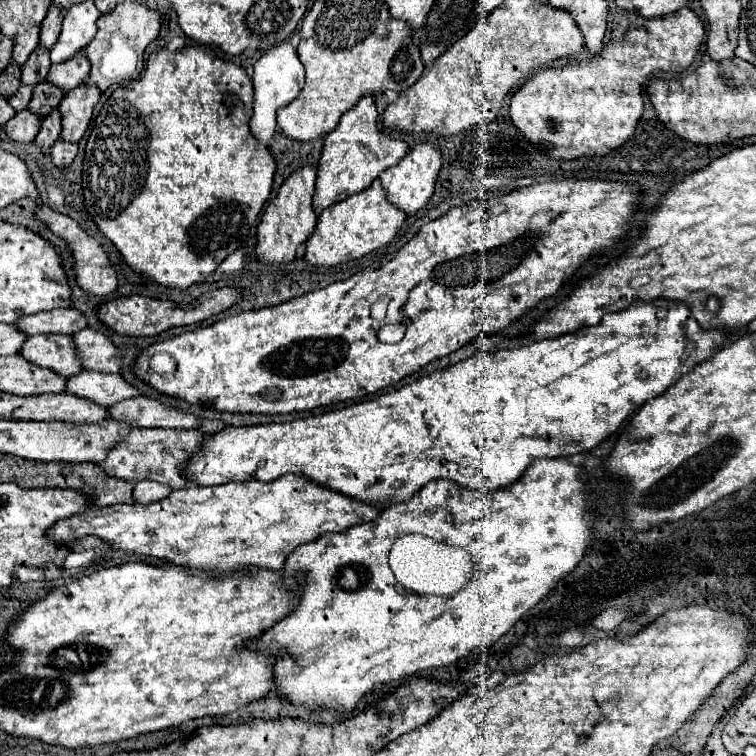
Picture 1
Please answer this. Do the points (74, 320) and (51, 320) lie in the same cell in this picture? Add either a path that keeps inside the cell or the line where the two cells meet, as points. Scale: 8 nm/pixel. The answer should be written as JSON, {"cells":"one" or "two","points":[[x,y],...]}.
{"cells":"one","points":[[62,319]]}

